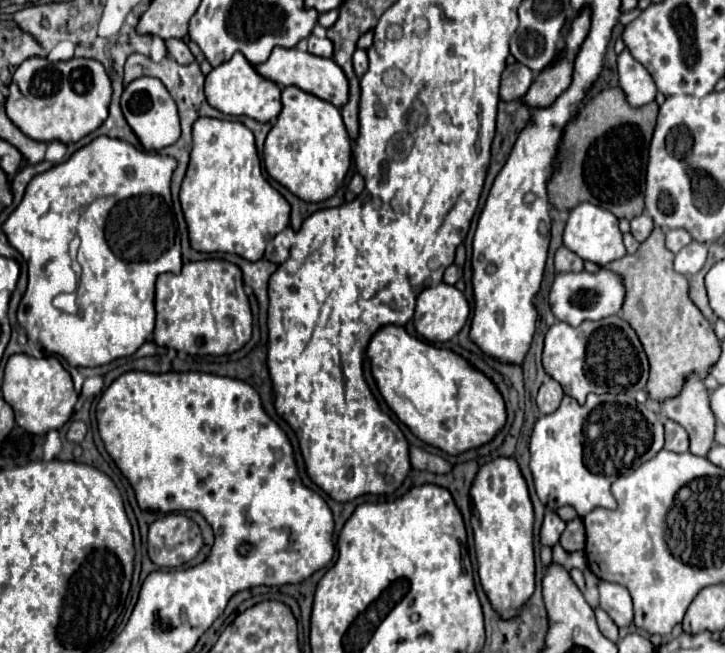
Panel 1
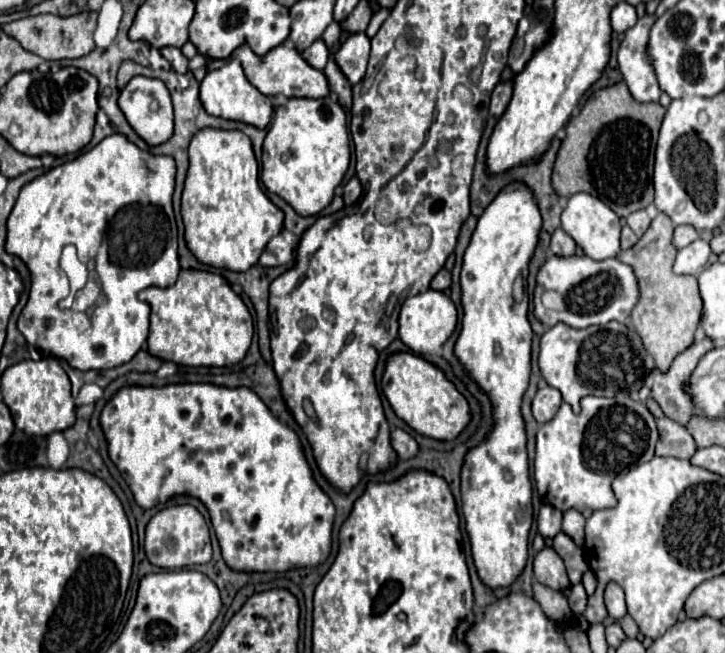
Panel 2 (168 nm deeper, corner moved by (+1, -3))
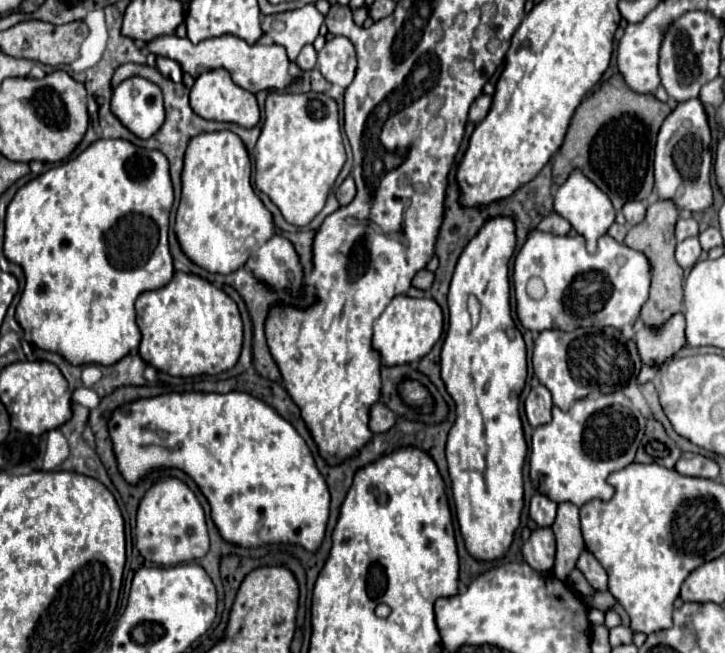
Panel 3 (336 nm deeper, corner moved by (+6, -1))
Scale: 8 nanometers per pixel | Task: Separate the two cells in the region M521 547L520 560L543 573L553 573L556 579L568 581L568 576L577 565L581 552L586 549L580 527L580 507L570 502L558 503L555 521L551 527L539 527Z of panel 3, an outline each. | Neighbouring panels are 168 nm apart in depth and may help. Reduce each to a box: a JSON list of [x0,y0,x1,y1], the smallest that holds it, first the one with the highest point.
[[551,502,586,581],[520,527,556,573]]

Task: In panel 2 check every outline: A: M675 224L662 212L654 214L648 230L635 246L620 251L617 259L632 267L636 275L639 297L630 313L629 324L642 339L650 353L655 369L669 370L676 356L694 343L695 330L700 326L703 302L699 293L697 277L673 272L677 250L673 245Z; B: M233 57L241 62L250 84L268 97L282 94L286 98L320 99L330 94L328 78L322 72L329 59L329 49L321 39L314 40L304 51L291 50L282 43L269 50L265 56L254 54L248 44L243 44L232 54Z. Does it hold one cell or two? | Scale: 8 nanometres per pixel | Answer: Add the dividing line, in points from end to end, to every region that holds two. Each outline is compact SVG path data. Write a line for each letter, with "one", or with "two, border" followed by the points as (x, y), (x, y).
A: one
B: two, border (301, 51), (300, 54), (310, 64), (321, 70)

